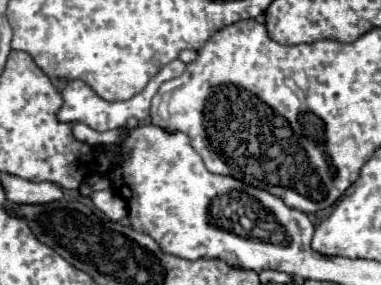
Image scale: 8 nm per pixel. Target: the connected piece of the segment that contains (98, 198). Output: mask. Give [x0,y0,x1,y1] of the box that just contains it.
[91,191,127,221]

